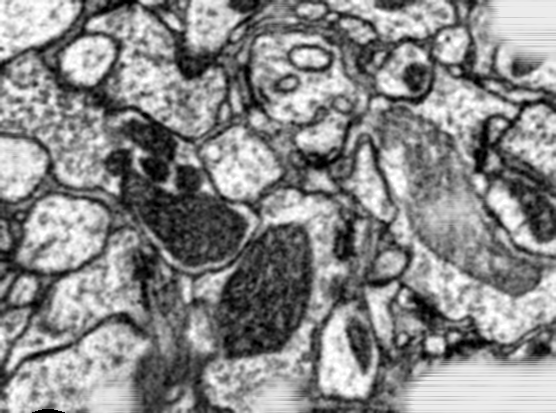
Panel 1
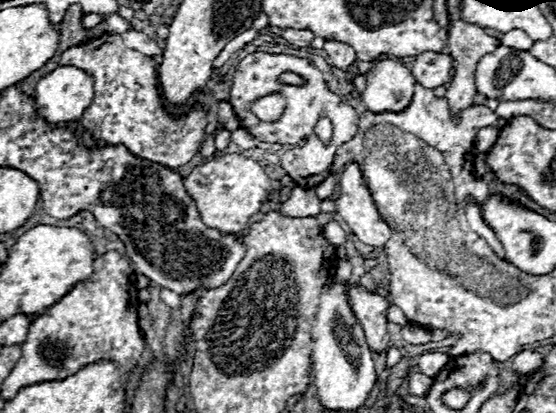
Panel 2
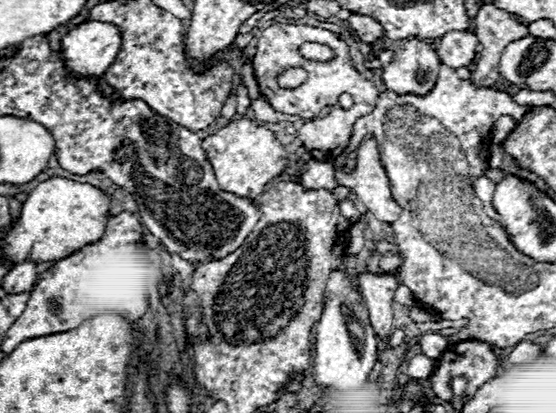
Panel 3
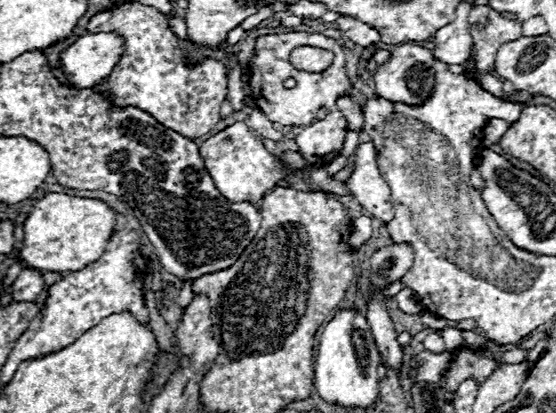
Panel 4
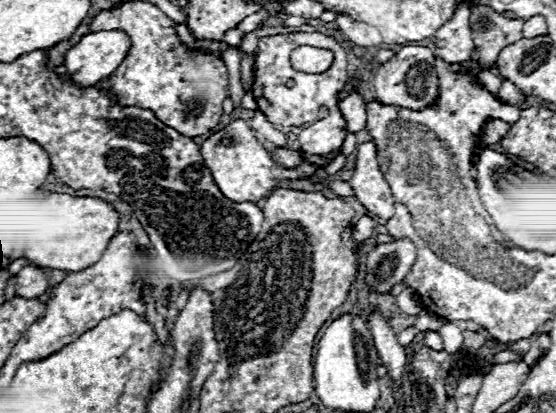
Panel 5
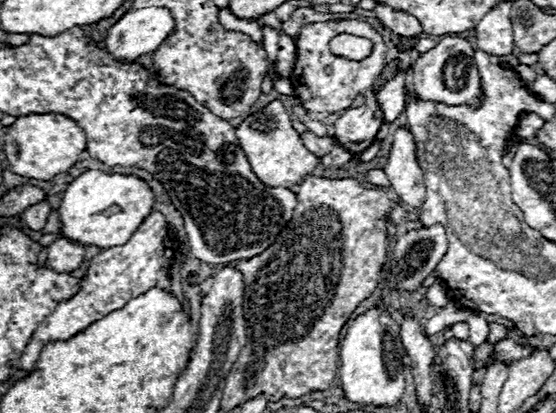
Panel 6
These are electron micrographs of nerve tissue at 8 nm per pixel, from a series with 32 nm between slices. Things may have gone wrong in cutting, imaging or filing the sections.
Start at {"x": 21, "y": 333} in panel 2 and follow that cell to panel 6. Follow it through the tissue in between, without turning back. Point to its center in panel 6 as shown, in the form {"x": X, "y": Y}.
{"x": 65, "y": 256}

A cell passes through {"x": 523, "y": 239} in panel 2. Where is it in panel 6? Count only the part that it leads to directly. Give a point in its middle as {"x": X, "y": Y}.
{"x": 553, "y": 199}

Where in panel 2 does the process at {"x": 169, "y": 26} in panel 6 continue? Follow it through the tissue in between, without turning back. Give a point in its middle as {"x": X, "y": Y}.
{"x": 63, "y": 96}

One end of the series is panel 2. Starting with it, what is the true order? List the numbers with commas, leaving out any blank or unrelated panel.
2, 3, 1, 4, 5, 6

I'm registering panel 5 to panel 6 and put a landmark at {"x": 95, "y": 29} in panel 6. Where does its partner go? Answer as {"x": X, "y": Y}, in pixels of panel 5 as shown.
{"x": 56, "y": 52}

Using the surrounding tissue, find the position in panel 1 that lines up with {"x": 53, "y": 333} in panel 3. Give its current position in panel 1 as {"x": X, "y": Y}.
{"x": 56, "y": 348}

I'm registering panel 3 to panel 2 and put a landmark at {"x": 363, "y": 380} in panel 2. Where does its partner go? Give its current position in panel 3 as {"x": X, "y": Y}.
{"x": 365, "y": 356}

